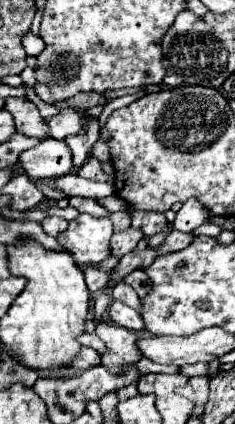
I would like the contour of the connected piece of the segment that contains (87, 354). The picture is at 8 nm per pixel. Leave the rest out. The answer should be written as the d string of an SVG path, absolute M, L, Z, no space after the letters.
M83 347L79 351L79 357L73 361L73 367L77 367L79 371L87 371L95 365L101 363L101 355L95 351L95 349L89 349L89 347Z

